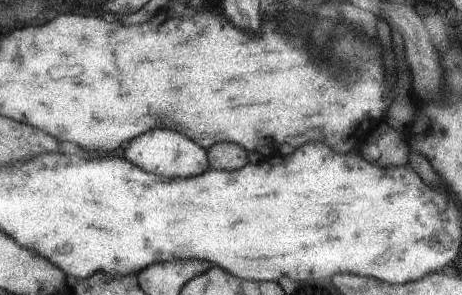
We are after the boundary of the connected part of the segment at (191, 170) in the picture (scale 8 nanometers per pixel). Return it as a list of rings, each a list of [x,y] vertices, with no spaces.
[[[151,129],[147,133],[139,135],[139,139],[133,139],[129,143],[129,147],[125,149],[125,153],[121,157],[125,157],[127,161],[131,161],[143,171],[165,179],[191,177],[202,174],[210,168],[205,148],[199,147],[191,139],[179,135],[177,131],[169,131],[169,129]]]

